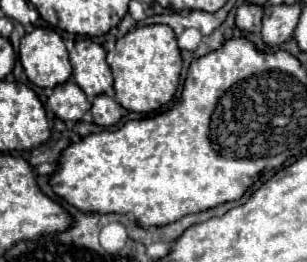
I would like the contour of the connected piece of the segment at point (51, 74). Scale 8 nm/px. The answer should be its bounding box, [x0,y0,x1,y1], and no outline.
[20,28,72,88]

